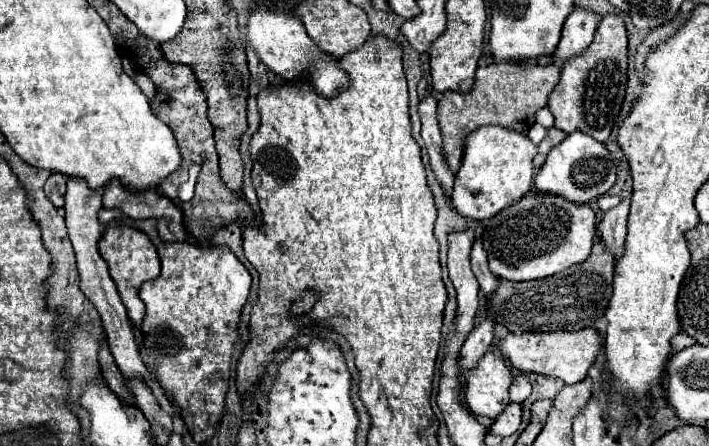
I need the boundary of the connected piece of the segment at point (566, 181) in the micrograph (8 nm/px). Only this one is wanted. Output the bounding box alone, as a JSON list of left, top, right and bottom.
[535,131,615,203]

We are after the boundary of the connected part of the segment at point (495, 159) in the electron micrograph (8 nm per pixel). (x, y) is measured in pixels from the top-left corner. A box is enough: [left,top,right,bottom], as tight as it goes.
[451,127,537,219]

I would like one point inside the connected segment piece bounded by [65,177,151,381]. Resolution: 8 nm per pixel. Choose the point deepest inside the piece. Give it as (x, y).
(81, 203)

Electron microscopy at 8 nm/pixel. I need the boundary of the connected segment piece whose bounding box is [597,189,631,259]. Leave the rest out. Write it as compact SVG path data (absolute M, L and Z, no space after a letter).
M623 189L621 193L621 203L609 211L605 211L601 223L597 225L599 237L605 241L607 249L615 255L615 259L621 257L623 253L623 243L627 235L627 213L631 207L631 191Z

